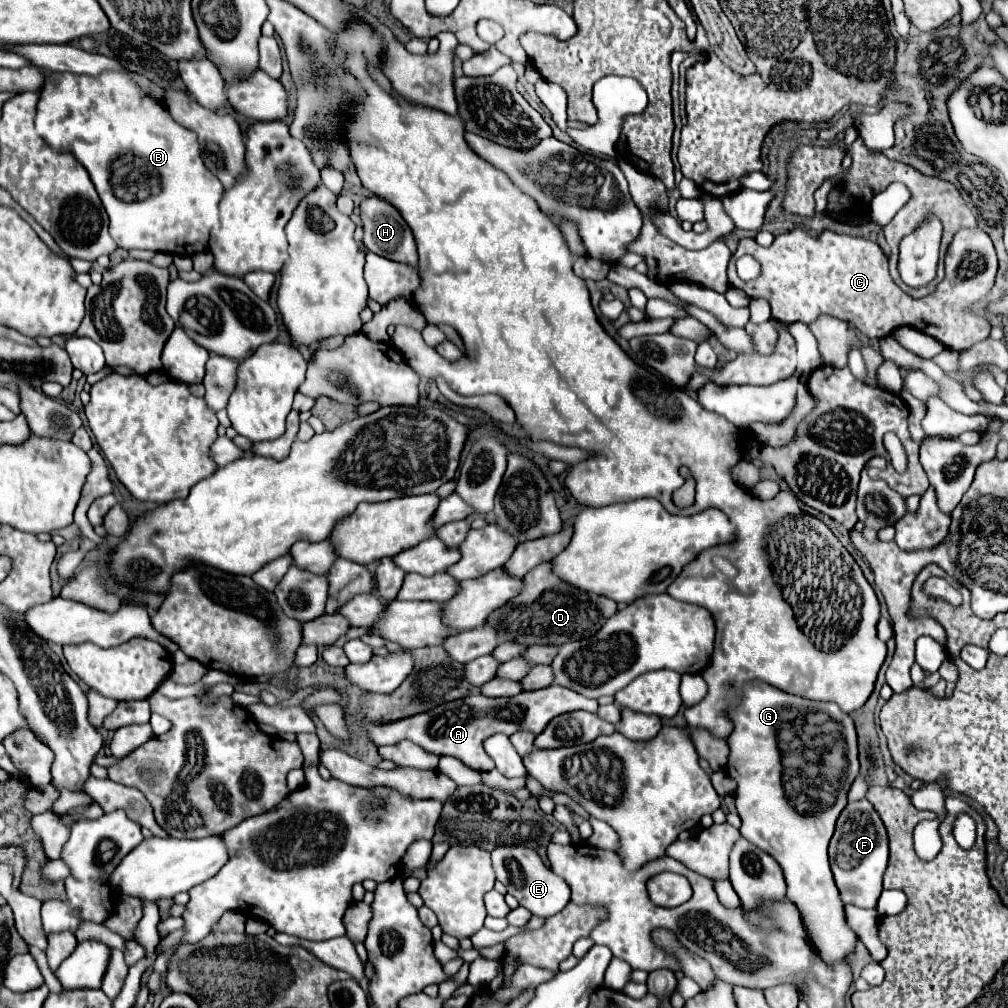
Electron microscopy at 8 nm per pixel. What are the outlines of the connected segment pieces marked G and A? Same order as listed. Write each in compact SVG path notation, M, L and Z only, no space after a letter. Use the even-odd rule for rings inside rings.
M759 680L745 684L743 702L731 714L735 728L727 738L731 748L727 766L733 772L727 774L739 784L735 802L743 822L741 836L751 844L769 840L769 856L777 860L787 882L787 900L799 908L807 936L819 952L819 958L825 964L847 960L855 950L857 934L847 926L843 902L829 868L827 846L839 812L847 806L849 786L859 774L853 720L833 702L811 702ZM839 726L843 728L843 736ZM799 770L809 770L807 778L799 778ZM843 772L847 772L845 786ZM799 794L807 794L807 798L821 794L823 802L799 802Z
M551 684L549 688L533 690L533 692L521 692L511 698L487 698L483 694L473 694L467 698L459 698L447 704L441 704L437 708L431 708L427 712L395 720L393 724L369 724L365 722L367 736L377 744L395 744L399 740L411 740L419 744L425 752L437 754L437 756L453 756L459 758L465 766L489 772L495 768L495 762L485 754L483 740L487 736L493 736L497 732L515 734L519 730L529 730L533 734L543 732L543 728L559 714L573 712L573 710L587 710L597 712L599 704L597 700L585 698L577 694L575 690L563 688L559 684Z

